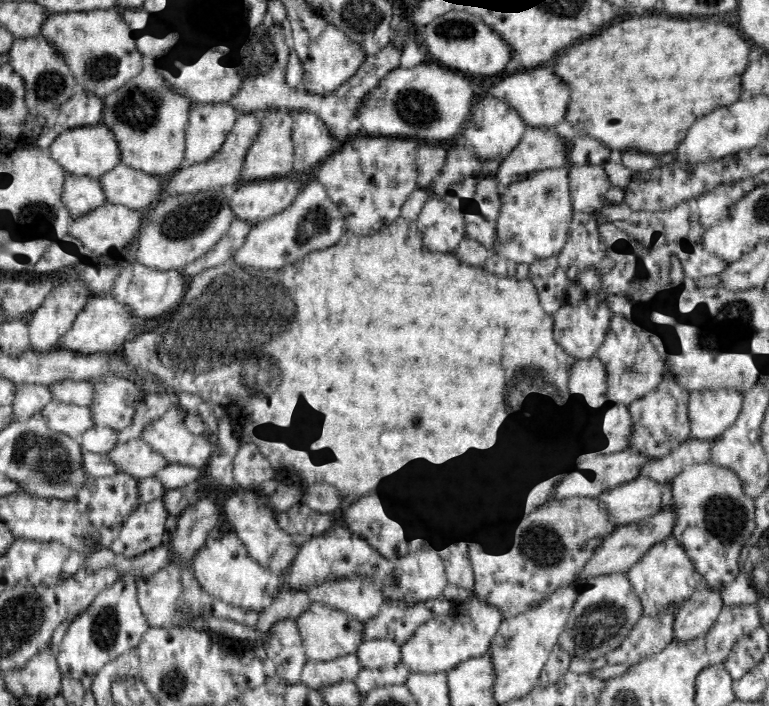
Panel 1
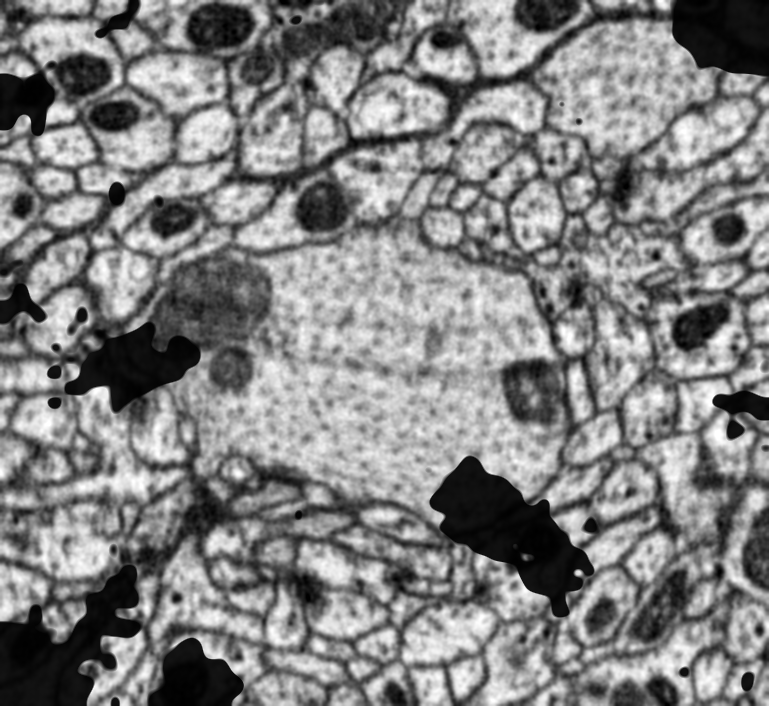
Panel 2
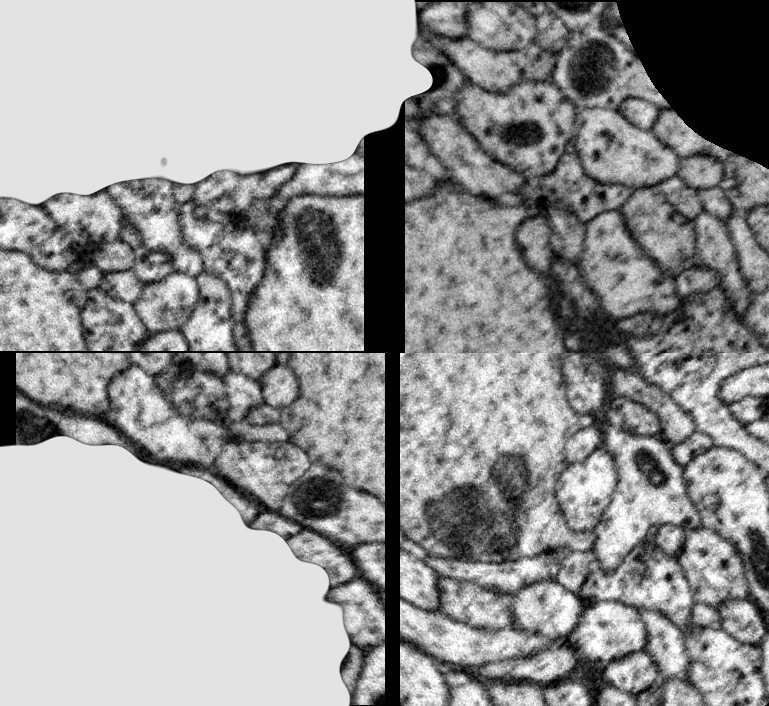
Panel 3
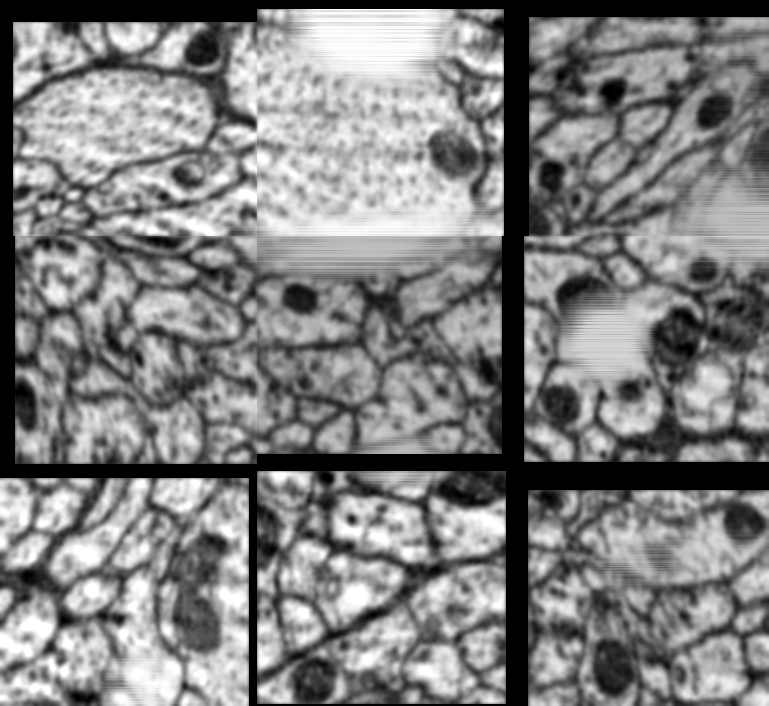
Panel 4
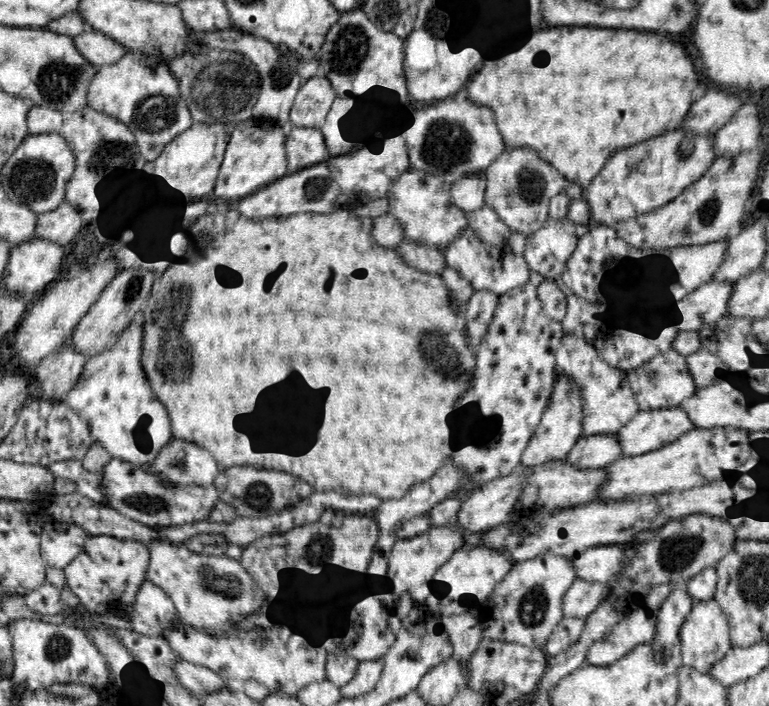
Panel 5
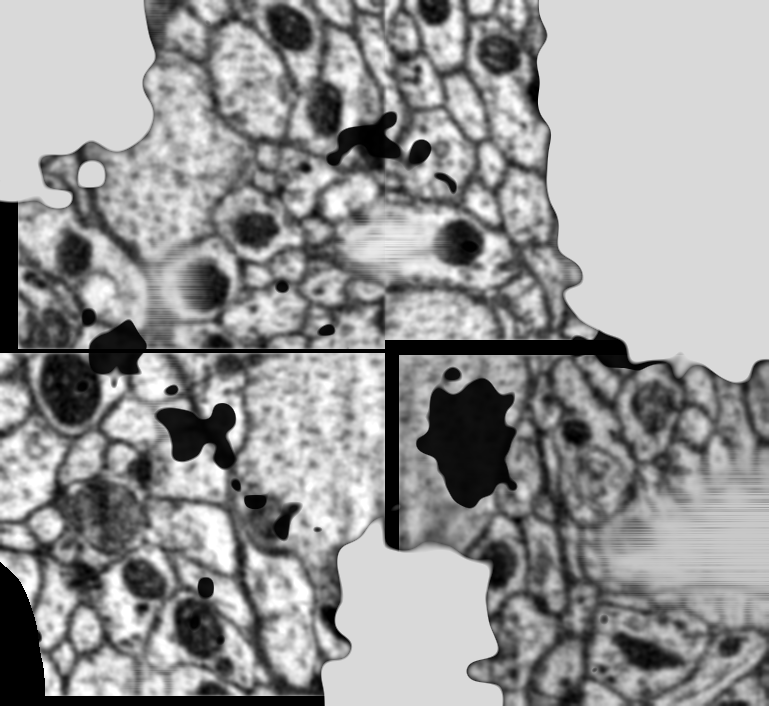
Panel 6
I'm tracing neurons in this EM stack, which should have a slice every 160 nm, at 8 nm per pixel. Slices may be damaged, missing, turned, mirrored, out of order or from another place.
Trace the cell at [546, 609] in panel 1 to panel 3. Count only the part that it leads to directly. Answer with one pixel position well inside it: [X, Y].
[596, 68]

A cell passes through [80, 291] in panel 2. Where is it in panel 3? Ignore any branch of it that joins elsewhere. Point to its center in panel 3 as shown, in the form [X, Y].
[611, 630]

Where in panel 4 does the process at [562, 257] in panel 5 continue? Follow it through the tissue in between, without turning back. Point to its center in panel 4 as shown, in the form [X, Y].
[47, 228]

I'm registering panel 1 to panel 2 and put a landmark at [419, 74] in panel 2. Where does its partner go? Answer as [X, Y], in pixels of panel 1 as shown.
[418, 70]

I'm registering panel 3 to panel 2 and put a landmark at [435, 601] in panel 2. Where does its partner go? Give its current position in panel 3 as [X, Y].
[595, 174]

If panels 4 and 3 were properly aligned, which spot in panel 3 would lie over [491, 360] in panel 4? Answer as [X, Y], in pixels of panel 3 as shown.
[553, 115]

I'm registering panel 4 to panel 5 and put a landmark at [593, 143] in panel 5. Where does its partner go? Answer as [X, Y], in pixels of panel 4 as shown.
[92, 163]

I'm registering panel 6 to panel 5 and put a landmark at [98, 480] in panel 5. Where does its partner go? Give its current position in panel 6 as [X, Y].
[506, 648]

